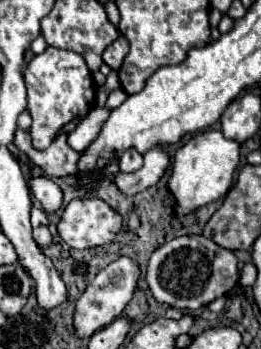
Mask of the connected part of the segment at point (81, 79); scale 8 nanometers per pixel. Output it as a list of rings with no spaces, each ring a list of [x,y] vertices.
[[[47,47],[41,55],[35,55],[27,69],[25,69],[25,83],[27,83],[27,99],[29,99],[29,115],[33,119],[29,127],[31,143],[35,149],[47,149],[57,131],[71,123],[73,119],[85,117],[95,107],[97,85],[93,81],[91,71],[87,69],[85,59],[79,53]]]

